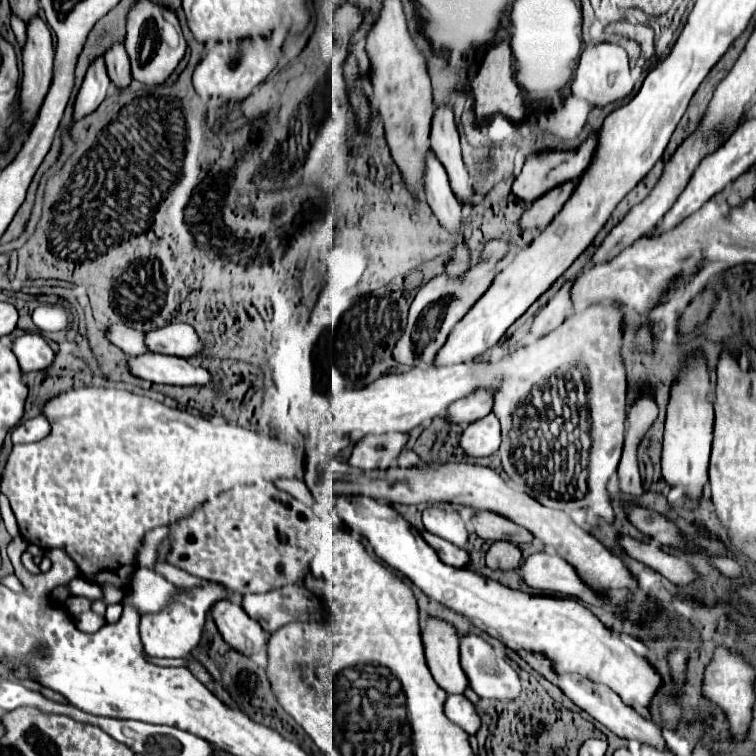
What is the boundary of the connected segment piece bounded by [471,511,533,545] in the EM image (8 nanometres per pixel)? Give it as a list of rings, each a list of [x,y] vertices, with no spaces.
[[[477,511],[471,517],[471,523],[473,523],[475,533],[487,541],[507,539],[507,541],[519,545],[519,543],[529,543],[533,539],[529,531],[525,531],[523,527],[519,527],[515,523],[509,523],[509,519],[497,515],[497,513],[491,513],[491,511]]]

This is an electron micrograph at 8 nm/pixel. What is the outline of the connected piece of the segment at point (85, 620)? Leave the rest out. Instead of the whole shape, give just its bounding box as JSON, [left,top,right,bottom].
[75,611,105,633]

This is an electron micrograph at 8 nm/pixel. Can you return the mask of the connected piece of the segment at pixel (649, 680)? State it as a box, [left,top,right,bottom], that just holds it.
[337,497,663,709]

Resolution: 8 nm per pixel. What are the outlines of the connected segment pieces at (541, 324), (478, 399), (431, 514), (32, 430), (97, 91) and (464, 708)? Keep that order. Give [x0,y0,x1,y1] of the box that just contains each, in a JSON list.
[[531,281,573,337],[445,391,493,427],[423,505,467,547],[11,415,51,443],[73,59,111,121],[445,695,481,735]]

